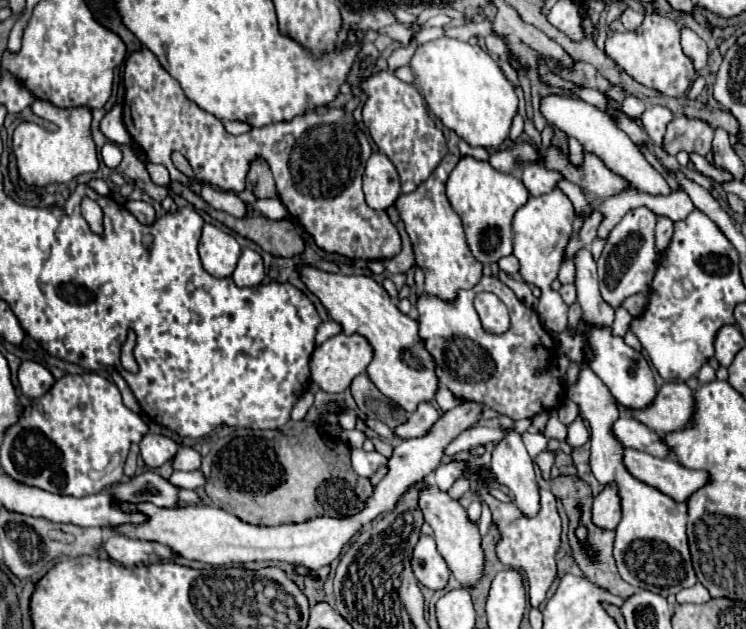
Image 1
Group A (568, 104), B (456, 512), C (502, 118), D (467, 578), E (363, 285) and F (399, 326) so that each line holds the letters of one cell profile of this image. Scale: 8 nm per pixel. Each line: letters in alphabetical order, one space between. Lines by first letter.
A
B D
C
E F

